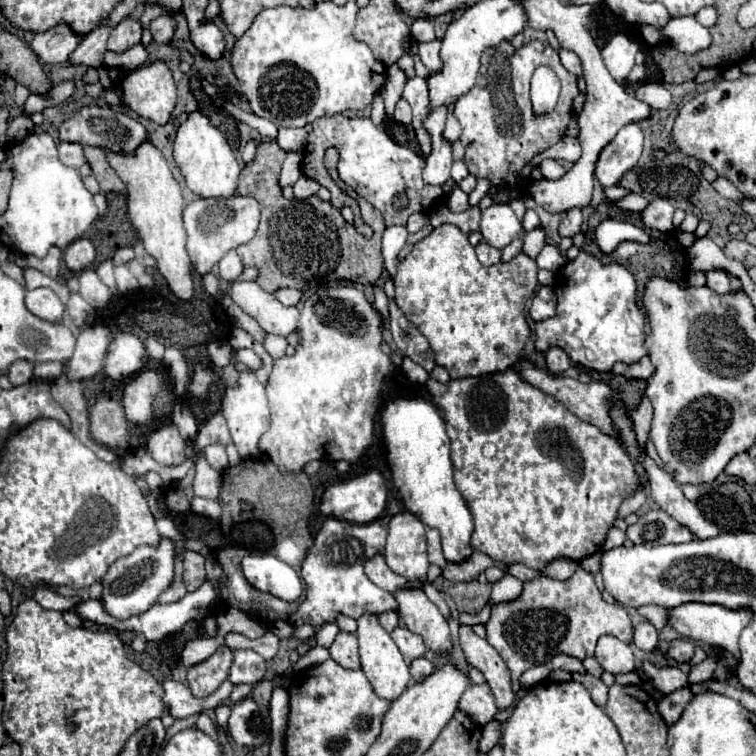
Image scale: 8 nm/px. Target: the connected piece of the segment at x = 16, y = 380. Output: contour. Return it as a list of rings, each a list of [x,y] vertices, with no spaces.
[[[16,360],[10,364],[8,368],[8,378],[14,386],[20,386],[28,380],[32,380],[32,364],[26,360]]]

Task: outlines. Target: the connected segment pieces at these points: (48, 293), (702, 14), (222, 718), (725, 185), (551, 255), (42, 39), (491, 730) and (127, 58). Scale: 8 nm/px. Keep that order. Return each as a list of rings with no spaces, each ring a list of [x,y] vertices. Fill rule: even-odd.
[[[36,288],[36,290],[28,290],[26,292],[26,308],[48,322],[58,322],[62,318],[64,312],[64,304],[60,302],[60,298],[50,290],[50,288]]]
[[[706,6],[702,8],[696,16],[694,16],[702,26],[712,26],[716,22],[716,10],[712,6]]]
[[[218,706],[214,712],[216,712],[216,722],[218,722],[218,726],[224,730],[226,736],[230,736],[230,734],[228,734],[228,716],[230,716],[230,706]]]
[[[718,176],[714,182],[712,182],[712,186],[722,194],[722,196],[726,196],[726,198],[730,198],[730,200],[742,200],[744,196],[738,192],[738,188],[728,180],[728,178],[724,178],[724,176]]]
[[[544,246],[542,252],[536,256],[536,264],[538,268],[546,268],[546,270],[560,270],[564,266],[566,258],[560,254],[560,250],[556,246]]]
[[[66,24],[56,26],[44,34],[36,34],[30,48],[46,64],[62,64],[68,60],[72,50],[82,38],[76,36]]]
[[[488,722],[488,724],[482,728],[480,752],[488,752],[488,750],[492,750],[492,748],[498,744],[500,734],[502,734],[502,724],[500,724],[500,722]]]
[[[138,42],[136,46],[132,46],[130,50],[122,52],[122,54],[116,54],[116,52],[106,52],[106,58],[104,62],[108,66],[120,66],[124,70],[134,70],[138,66],[142,66],[148,58],[148,50],[142,42]]]

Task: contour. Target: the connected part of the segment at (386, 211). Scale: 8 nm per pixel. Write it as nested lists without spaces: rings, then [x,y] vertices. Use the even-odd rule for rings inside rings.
[[[342,114],[324,116],[318,118],[314,124],[312,134],[308,136],[308,146],[304,150],[304,162],[302,170],[304,176],[318,180],[322,186],[326,186],[332,192],[332,178],[326,174],[326,168],[322,164],[324,152],[328,146],[336,146],[340,150],[340,162],[338,162],[338,174],[340,180],[350,186],[358,196],[366,198],[374,208],[378,208],[386,220],[386,226],[392,224],[406,224],[408,216],[414,212],[430,214],[438,200],[442,202],[444,196],[448,196],[456,182],[444,184],[444,186],[430,186],[422,180],[422,170],[426,166],[424,157],[417,152],[412,152],[406,146],[396,144],[383,128],[376,128],[370,118],[344,118]]]

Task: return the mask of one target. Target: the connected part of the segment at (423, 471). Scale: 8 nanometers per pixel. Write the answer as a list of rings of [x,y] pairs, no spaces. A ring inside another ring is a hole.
[[[398,398],[386,404],[382,412],[384,440],[388,448],[388,464],[392,470],[392,482],[398,488],[404,508],[418,516],[426,526],[436,528],[442,536],[442,550],[448,562],[460,564],[472,556],[470,538],[474,532],[474,520],[466,506],[466,500],[456,490],[452,480],[450,462],[450,438],[440,412],[420,398]]]

